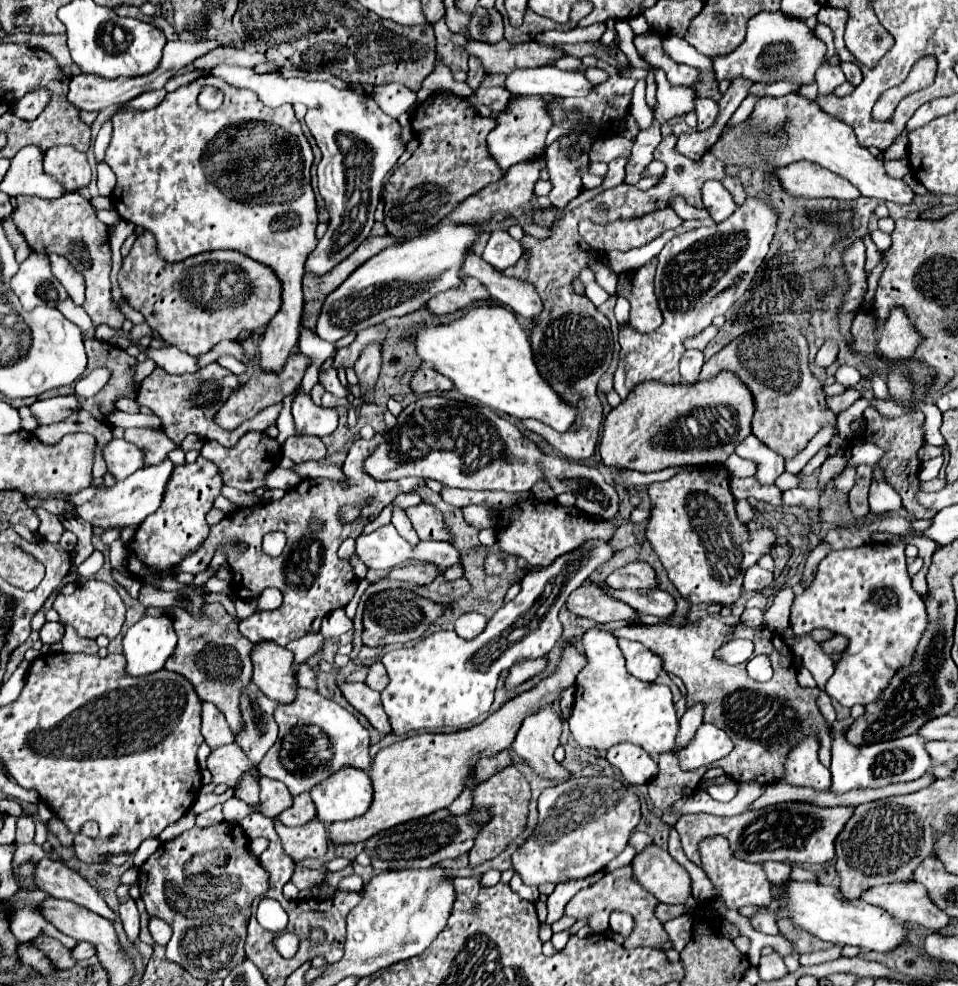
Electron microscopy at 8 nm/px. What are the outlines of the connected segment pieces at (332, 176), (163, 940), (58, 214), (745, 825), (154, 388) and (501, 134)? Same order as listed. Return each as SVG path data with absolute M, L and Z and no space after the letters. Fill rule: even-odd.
M228 64L214 66L210 70L210 74L222 78L226 84L232 84L236 88L248 88L248 90L256 92L258 98L264 100L270 108L274 108L274 101L278 104L289 103L291 105L302 102L304 106L308 106L306 124L308 124L308 128L310 128L310 132L312 132L312 136L322 152L322 160L318 164L318 190L320 190L320 196L324 198L326 210L330 212L330 222L328 222L328 230L326 230L324 238L318 242L314 252L308 256L304 270L306 272L312 270L314 274L324 274L324 272L332 270L332 266L336 266L344 258L348 258L370 236L370 230L374 224L374 212L376 212L376 206L380 200L380 190L382 190L384 178L406 150L406 144L400 142L398 120L384 114L370 94L358 94L350 88L338 90L330 82L310 82L304 78L282 78L276 72L258 74L258 72L254 72L254 68L240 68L240 66L228 66Z
M150 918L150 934L156 940L156 944L164 944L166 946L168 938L172 936L172 928L162 918Z
M76 192L64 198L56 198L56 200L44 200L36 196L20 196L16 200L18 200L18 206L12 212L12 220L18 232L28 242L28 246L34 252L46 252L46 254L54 252L54 254L66 256L70 264L86 280L84 310L88 312L92 322L108 324L110 328L120 330L126 318L110 294L112 254L110 254L110 244L108 244L108 226L96 218L92 204Z
M800 802L774 804L762 810L746 810L738 816L724 818L712 814L684 814L676 830L682 840L684 854L696 866L700 866L700 850L698 844L710 836L724 836L730 842L732 854L746 862L796 862L796 864L824 864L834 858L834 840L852 816L852 808L818 808L804 806Z
M216 362L200 368L200 372L186 373L182 376L169 374L157 366L152 374L142 382L136 401L140 406L150 408L162 420L164 432L168 434L170 440L176 442L176 446L180 446L188 434L196 434L204 440L216 440L222 446L236 446L238 438L242 438L246 432L266 430L266 428L274 426L276 418L280 414L278 406L268 406L266 412L260 412L260 414L256 414L256 418L244 422L244 426L240 426L240 430L226 434L226 430L220 430L220 426L216 426L216 422L212 422L212 416L228 400L230 392L236 390L236 386L240 386L236 374L232 374L226 368L220 368L220 364L216 364ZM160 400L164 400L164 402L160 402Z
M520 96L496 116L496 128L488 134L488 150L502 170L508 170L516 162L532 158L532 154L540 154L546 148L544 140L552 128L552 118L548 116L546 102L540 96Z

